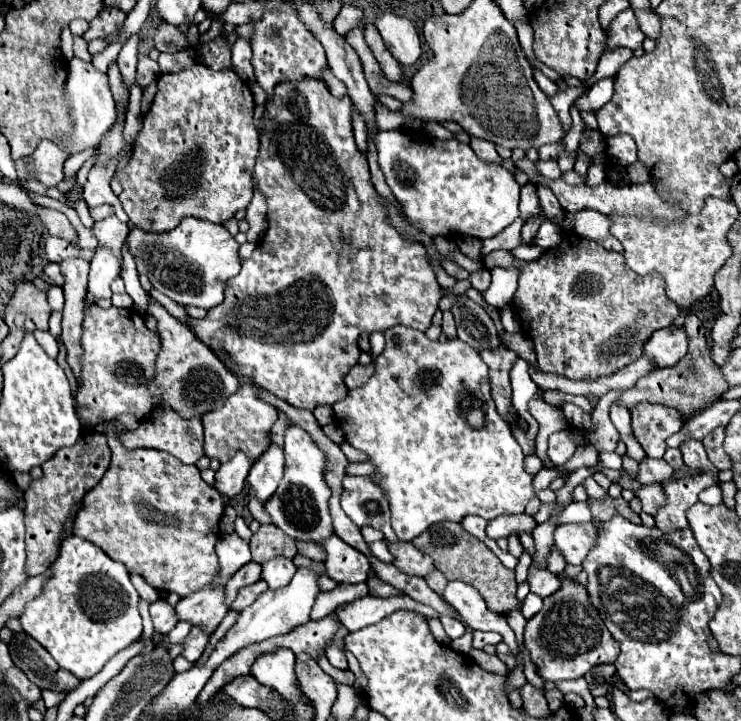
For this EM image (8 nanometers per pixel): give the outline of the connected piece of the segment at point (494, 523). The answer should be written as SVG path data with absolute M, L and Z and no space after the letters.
M520 514L520 516L500 516L496 520L490 520L486 526L486 536L488 538L508 538L508 534L516 532L530 532L536 526L532 516Z

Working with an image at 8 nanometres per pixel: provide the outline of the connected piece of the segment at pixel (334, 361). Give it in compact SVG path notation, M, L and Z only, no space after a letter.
M320 80L282 82L276 86L272 102L266 102L266 114L262 118L262 134L260 134L260 154L256 158L256 168L254 168L254 182L264 192L266 202L268 202L268 232L260 240L252 258L244 260L240 274L228 280L224 302L208 310L206 316L200 320L188 318L188 324L194 336L200 342L204 342L208 348L212 348L214 354L224 362L224 366L232 374L242 374L254 386L268 390L270 394L284 398L284 402L292 402L292 406L300 406L306 410L314 410L316 406L332 406L334 402L346 398L348 388L344 386L344 374L348 374L348 370L358 362L358 356L360 356L358 336L362 332L368 332L368 334L386 332L390 330L390 326L396 326L396 324L412 326L420 332L426 332L426 328L430 326L432 314L438 310L438 302L440 302L440 284L436 280L436 274L432 272L432 266L428 264L426 248L424 244L416 240L404 238L392 226L384 200L378 196L370 180L370 168L368 168L366 156L358 150L354 142L350 114L352 114L350 96L344 96L340 100L334 98Z

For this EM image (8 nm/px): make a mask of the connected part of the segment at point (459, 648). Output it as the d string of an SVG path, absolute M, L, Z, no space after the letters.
M466 630L464 636L460 636L458 640L452 640L452 648L460 654L468 654L472 648L472 630Z

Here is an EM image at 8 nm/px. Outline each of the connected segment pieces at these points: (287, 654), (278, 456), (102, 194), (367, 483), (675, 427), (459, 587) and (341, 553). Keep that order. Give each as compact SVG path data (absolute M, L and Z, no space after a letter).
M278 648L276 652L266 652L258 656L252 666L252 676L266 686L272 686L280 692L288 702L296 702L300 698L298 680L294 674L294 652L288 648Z
M270 444L252 464L248 474L248 484L256 490L260 502L266 502L274 492L284 474L284 454L282 446Z
M120 152L118 158L114 158L110 164L106 166L96 166L92 168L86 184L84 184L84 192L82 192L82 198L86 200L86 204L90 208L94 206L100 206L100 204L110 204L114 208L114 214L118 216L118 220L122 220L124 224L128 224L128 216L126 212L122 210L120 206L120 200L118 196L112 192L110 188L110 180L112 180L112 174L114 174L114 168L118 164L118 160L124 156L124 152Z
M346 476L342 492L342 510L358 526L372 526L382 530L388 542L398 542L390 526L390 508L384 490L368 476Z
M648 402L634 406L630 414L632 436L640 442L648 458L662 458L666 452L666 438L676 434L684 424L684 418L678 410Z
M448 582L444 590L444 598L458 610L458 614L464 618L464 622L472 630L496 630L502 634L504 642L508 645L510 652L516 656L518 646L514 630L508 626L506 616L500 616L492 610L488 610L484 598L480 592L464 582Z
M332 536L330 540L326 540L324 548L328 552L328 560L324 562L328 578L332 578L338 584L366 582L370 572L370 562L364 554L348 546L338 536Z

